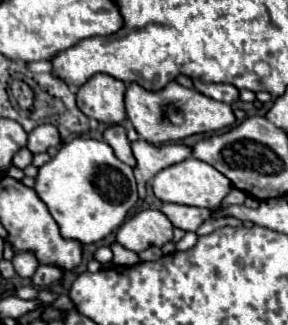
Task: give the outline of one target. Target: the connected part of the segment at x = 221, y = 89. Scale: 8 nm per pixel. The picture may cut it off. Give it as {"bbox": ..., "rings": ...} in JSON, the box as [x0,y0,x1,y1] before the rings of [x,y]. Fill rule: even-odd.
{"bbox":[193,78,239,104],"rings":[[[199,78],[193,80],[193,86],[195,90],[199,90],[201,94],[213,98],[213,100],[221,100],[221,102],[227,102],[227,104],[233,104],[239,96],[239,90],[231,84],[207,84],[207,82],[201,82]]]}

